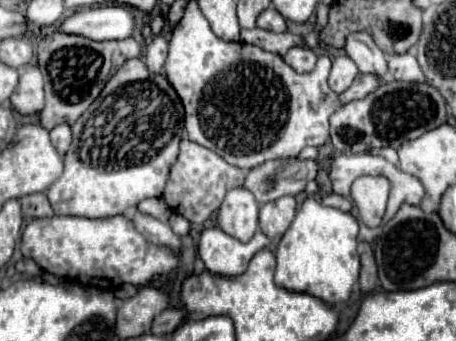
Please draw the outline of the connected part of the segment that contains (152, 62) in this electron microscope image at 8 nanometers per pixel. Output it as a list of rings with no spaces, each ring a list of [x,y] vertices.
[[[158,35],[158,37],[154,37],[154,41],[146,47],[144,63],[146,63],[146,67],[148,67],[152,73],[160,73],[162,67],[164,67],[166,55],[168,55],[168,41],[166,41],[166,37]]]

